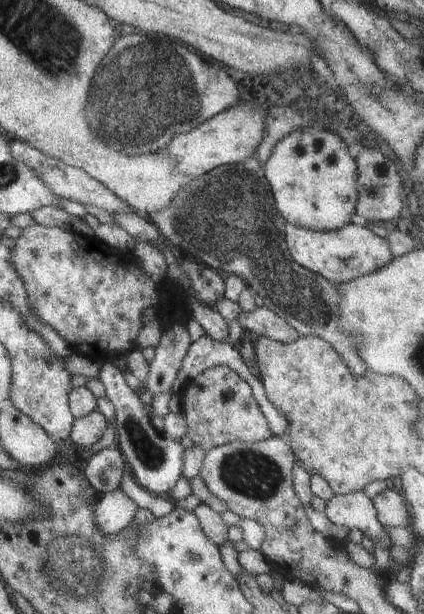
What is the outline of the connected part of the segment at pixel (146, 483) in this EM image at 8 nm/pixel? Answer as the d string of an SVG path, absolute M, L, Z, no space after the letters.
M111 362L104 363L99 370L97 379L105 385L105 395L113 405L118 450L125 460L129 474L135 482L144 490L151 493L169 493L177 479L182 477L183 461L185 461L185 449L181 446L178 439L169 437L165 433L164 417L157 415L152 418L151 406L145 405L126 383L126 378Z

